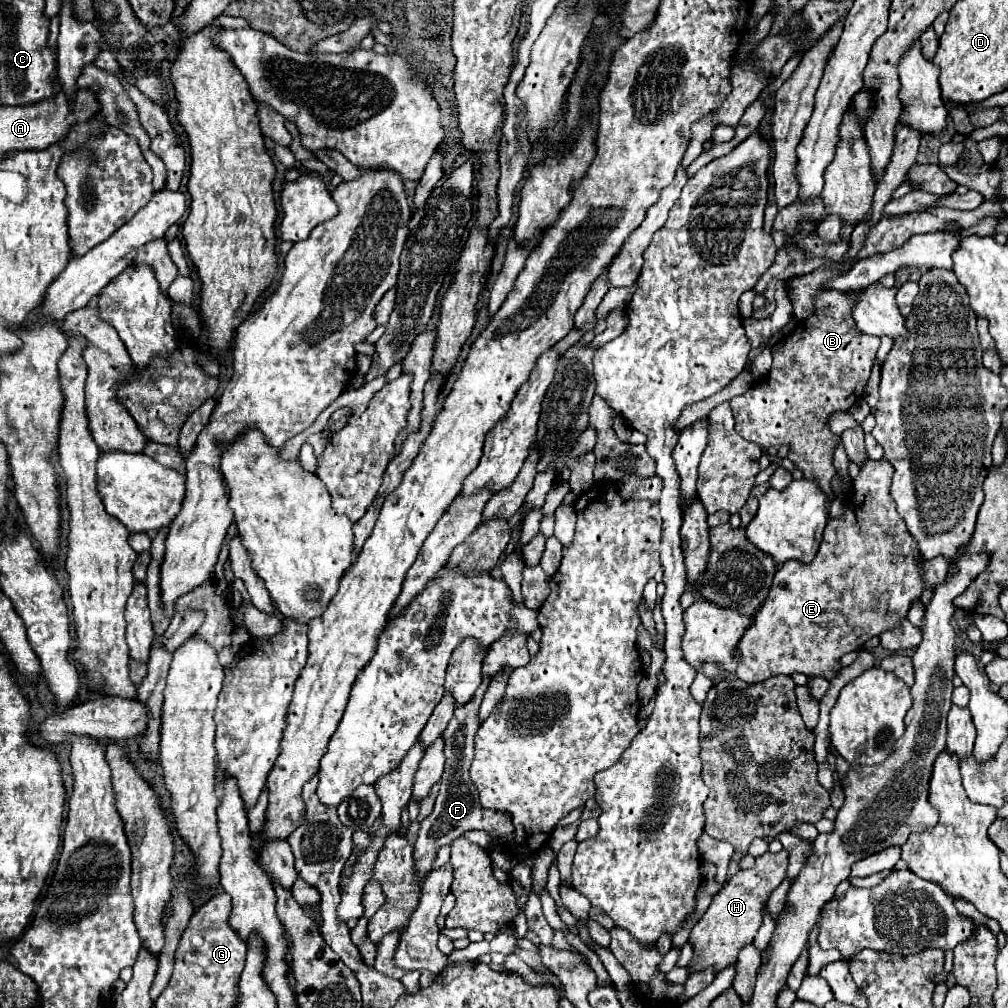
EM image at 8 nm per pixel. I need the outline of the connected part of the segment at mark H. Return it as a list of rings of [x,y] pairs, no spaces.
[[[783,849],[781,853],[765,853],[755,859],[755,867],[747,871],[737,871],[725,887],[713,897],[709,909],[705,915],[695,923],[699,929],[691,929],[689,943],[693,947],[693,959],[687,965],[689,975],[699,973],[703,969],[715,969],[719,973],[721,969],[733,965],[737,961],[737,953],[749,945],[761,927],[761,911],[763,903],[769,899],[771,891],[785,879],[787,875],[787,861],[789,861],[789,851]]]

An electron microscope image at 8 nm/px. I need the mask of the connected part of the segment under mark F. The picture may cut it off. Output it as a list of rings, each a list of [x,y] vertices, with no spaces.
[[[483,679],[483,685],[477,689],[475,697],[471,703],[463,705],[463,709],[455,709],[453,719],[449,721],[443,739],[445,739],[445,773],[441,777],[441,789],[435,801],[435,809],[433,813],[421,823],[419,829],[419,837],[415,843],[415,881],[421,885],[425,881],[425,877],[431,873],[435,857],[437,857],[437,849],[443,845],[449,845],[451,841],[455,841],[457,837],[461,837],[465,831],[471,829],[483,829],[491,835],[493,843],[499,845],[499,837],[511,837],[511,819],[505,813],[495,813],[489,809],[483,809],[479,805],[477,793],[475,793],[475,785],[469,777],[469,767],[473,761],[473,737],[479,729],[479,705],[481,699],[485,695],[487,689],[487,679]]]

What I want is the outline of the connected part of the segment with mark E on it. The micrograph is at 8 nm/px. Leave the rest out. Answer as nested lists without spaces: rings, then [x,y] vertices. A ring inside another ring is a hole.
[[[887,459],[867,461],[865,467],[861,467],[859,477],[853,479],[853,493],[849,497],[845,515],[827,523],[823,543],[811,565],[787,561],[777,569],[767,601],[757,611],[751,629],[747,629],[735,647],[739,649],[739,665],[735,675],[741,681],[753,685],[773,675],[791,675],[795,671],[809,677],[833,679],[841,669],[839,659],[845,653],[855,651],[859,645],[865,645],[867,639],[883,633],[885,629],[899,625],[899,621],[907,617],[911,601],[919,599],[925,587],[933,589],[939,581],[943,581],[949,569],[947,561],[943,557],[937,557],[935,561],[923,561],[915,551],[917,541],[909,537],[911,533],[895,511],[895,501],[889,495],[893,471],[895,469]]]

